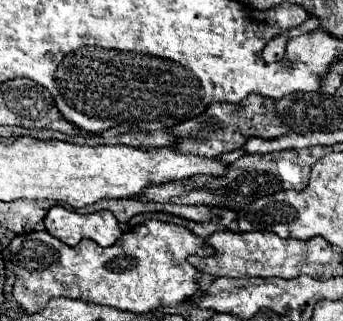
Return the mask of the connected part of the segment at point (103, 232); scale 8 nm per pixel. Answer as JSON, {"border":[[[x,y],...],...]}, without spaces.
{"border":[[[52,206],[44,218],[46,230],[64,244],[76,246],[82,238],[90,238],[100,246],[110,246],[122,236],[116,216],[108,210],[78,214],[64,206]]]}

